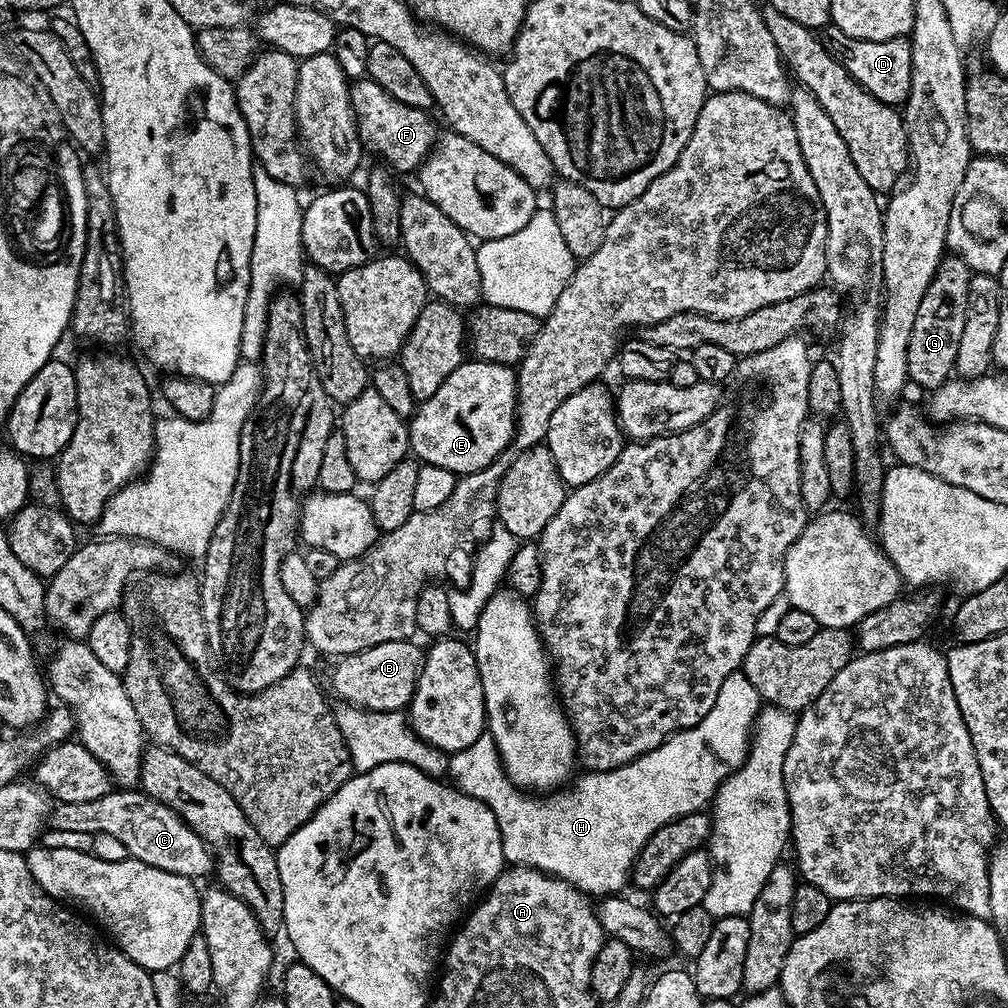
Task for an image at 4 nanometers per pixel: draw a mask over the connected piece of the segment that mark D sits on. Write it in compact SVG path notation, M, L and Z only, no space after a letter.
M825 26L818 32L822 46L828 51L849 74L862 85L874 98L883 104L903 105L910 94L912 77L912 42L911 39L899 36L886 42L866 42L842 34L835 26Z

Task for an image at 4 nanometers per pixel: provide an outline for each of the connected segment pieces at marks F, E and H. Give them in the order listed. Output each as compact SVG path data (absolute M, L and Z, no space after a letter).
M367 78L351 81L348 94L365 153L372 155L373 152L374 155L381 156L384 159L381 161L397 173L415 173L438 139L438 127L428 117L429 113L423 108L406 106L406 102L390 98L390 94L386 94L386 90L378 86L378 82Z
M475 358L465 359L464 363L456 367L454 374L450 374L450 378L446 378L446 382L442 382L442 386L438 386L438 391L435 394L430 394L430 398L419 401L416 411L412 413L407 425L408 447L411 455L417 461L442 466L442 470L450 470L457 474L467 474L482 470L486 466L493 464L499 456L503 456L509 451L507 448L510 448L516 435L516 372L507 364L495 364L489 360L477 360Z
M744 671L730 674L730 678L726 678L726 682L722 682L722 690L718 690L718 698L714 702L714 706L710 706L710 714L706 714L706 718L702 718L702 722L698 722L692 728L684 728L680 732L674 733L669 740L662 741L657 748L650 750L646 754L642 754L636 760L631 760L629 764L623 764L614 770L606 770L605 772L585 771L583 773L584 777L580 781L577 779L567 790L553 790L545 796L540 794L531 796L527 791L517 788L512 783L511 778L504 772L503 764L500 763L500 751L496 749L496 744L492 741L492 737L487 734L480 736L474 742L470 742L470 746L466 746L466 750L458 750L448 756L448 771L446 776L457 790L465 792L468 796L478 798L483 804L490 806L490 810L494 810L494 818L498 818L498 830L502 834L504 859L509 865L519 866L521 868L536 868L539 872L549 872L552 876L557 876L566 882L570 882L580 892L587 894L589 897L603 898L613 894L623 893L625 891L623 888L626 886L629 887L632 865L635 864L638 854L642 850L642 846L646 846L648 839L662 826L666 826L666 822L677 820L691 812L705 811L715 801L716 791L724 785L724 780L733 776L743 766L745 758L748 757L748 745L750 743L752 729L761 707L762 699L760 694L754 688L753 683L750 682L750 679Z

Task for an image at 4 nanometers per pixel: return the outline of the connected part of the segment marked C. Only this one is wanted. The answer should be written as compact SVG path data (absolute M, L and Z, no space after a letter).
M113 790L102 798L94 798L94 802L66 802L57 803L48 813L46 821L47 827L51 830L74 830L78 834L111 834L113 838L118 838L122 846L126 846L129 857L138 862L146 862L146 866L158 866L158 870L170 870L172 874L182 874L189 878L204 876L213 871L214 861L212 853L190 830L190 826L180 817L177 812L170 810L162 802L150 798L142 790Z

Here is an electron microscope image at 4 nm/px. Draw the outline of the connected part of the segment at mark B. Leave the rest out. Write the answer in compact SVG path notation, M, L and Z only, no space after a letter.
M415 639L382 642L378 646L370 646L353 656L345 656L335 661L336 669L332 672L332 688L341 696L345 705L353 708L368 708L371 712L398 712L407 709L412 703L412 695L420 677L420 667L424 664L423 647L416 645Z

